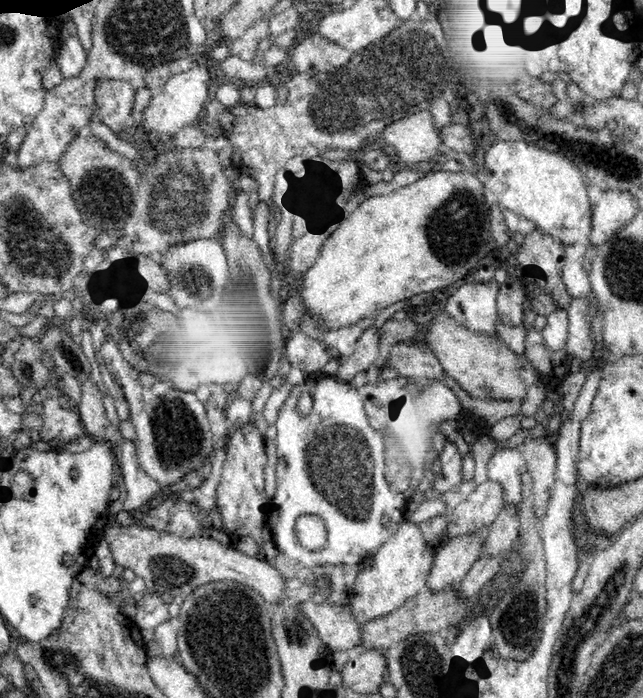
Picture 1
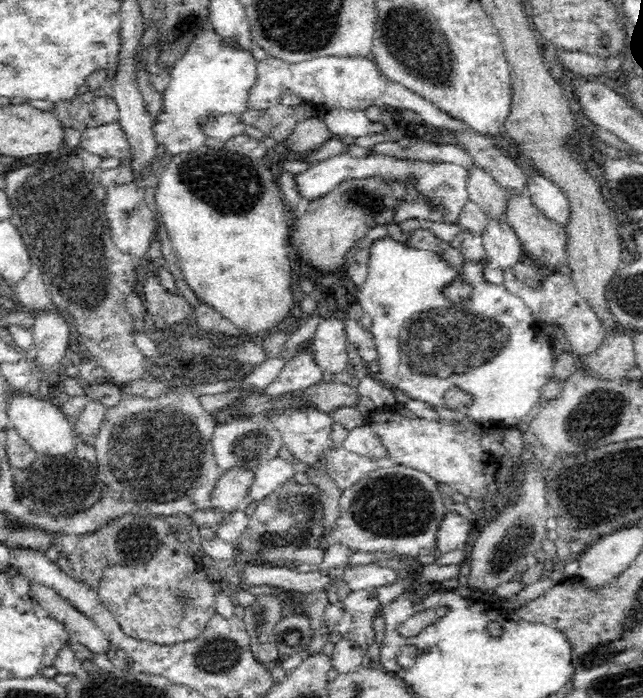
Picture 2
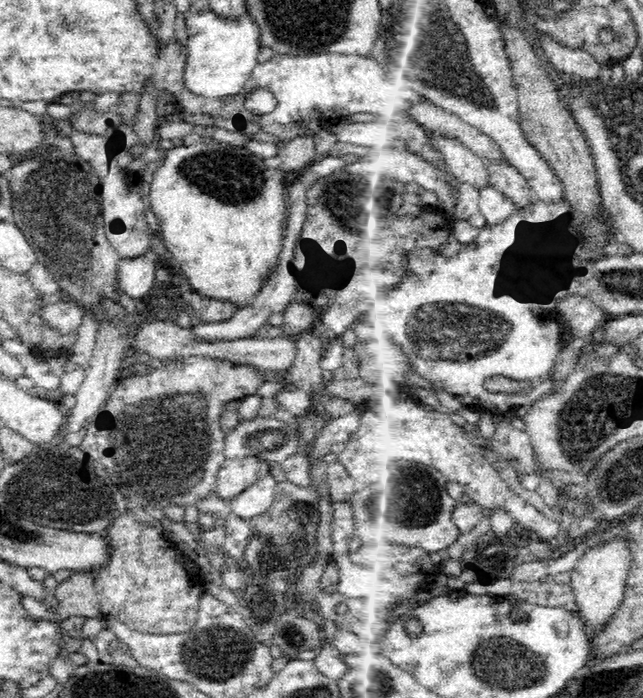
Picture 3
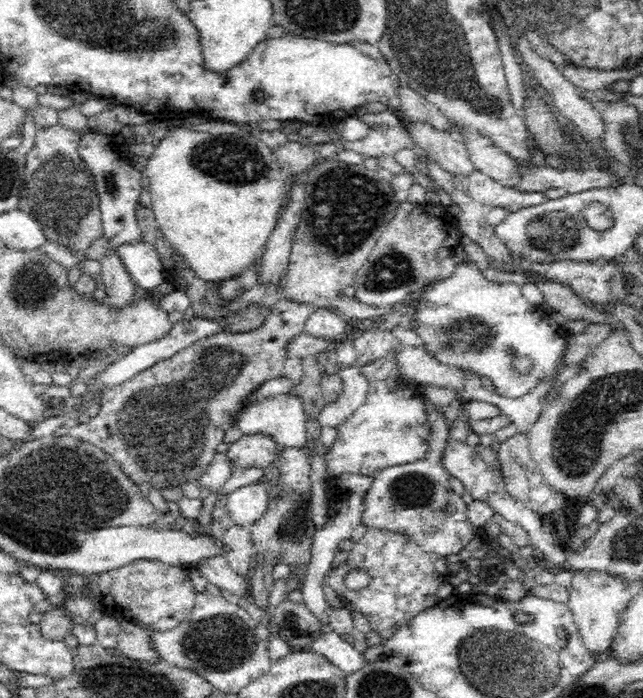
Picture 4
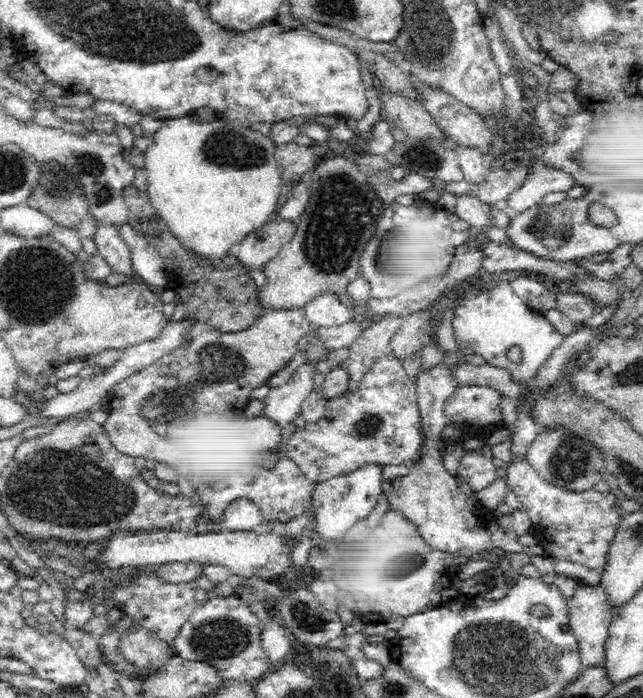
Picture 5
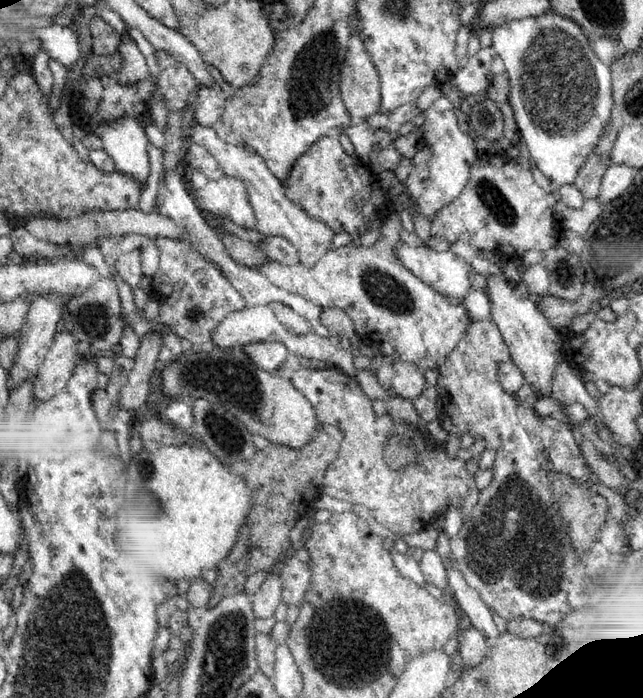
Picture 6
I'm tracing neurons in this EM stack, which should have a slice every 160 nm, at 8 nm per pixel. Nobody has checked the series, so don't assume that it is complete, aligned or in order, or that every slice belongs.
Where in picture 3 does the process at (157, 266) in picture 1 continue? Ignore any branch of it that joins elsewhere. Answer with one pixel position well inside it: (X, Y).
(235, 475)

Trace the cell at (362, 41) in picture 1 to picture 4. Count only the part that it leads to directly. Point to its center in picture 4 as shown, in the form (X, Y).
(17, 229)

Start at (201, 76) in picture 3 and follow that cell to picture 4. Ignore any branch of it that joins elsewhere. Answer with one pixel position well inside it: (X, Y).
(231, 24)

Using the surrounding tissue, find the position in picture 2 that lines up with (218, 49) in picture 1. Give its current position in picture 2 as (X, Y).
(9, 404)

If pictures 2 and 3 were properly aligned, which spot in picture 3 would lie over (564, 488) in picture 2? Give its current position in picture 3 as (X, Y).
(565, 483)

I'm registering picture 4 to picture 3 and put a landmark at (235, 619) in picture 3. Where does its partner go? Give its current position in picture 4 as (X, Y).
(236, 614)

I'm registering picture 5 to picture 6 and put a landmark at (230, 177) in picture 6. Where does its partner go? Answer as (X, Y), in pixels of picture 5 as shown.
(513, 316)

